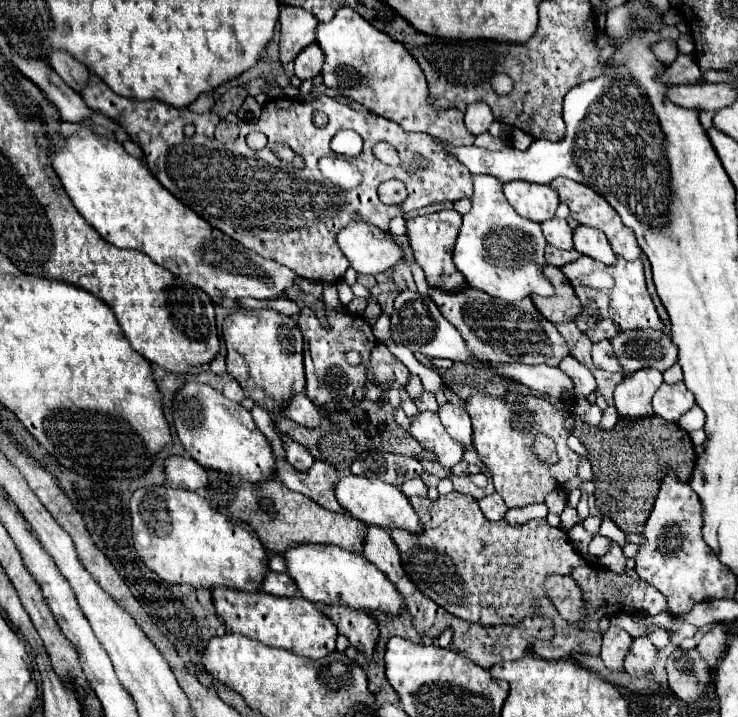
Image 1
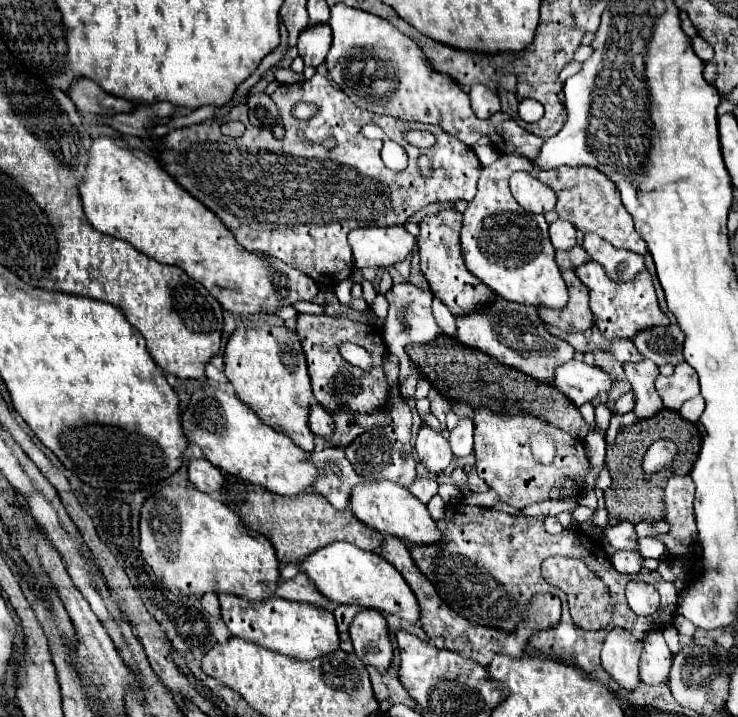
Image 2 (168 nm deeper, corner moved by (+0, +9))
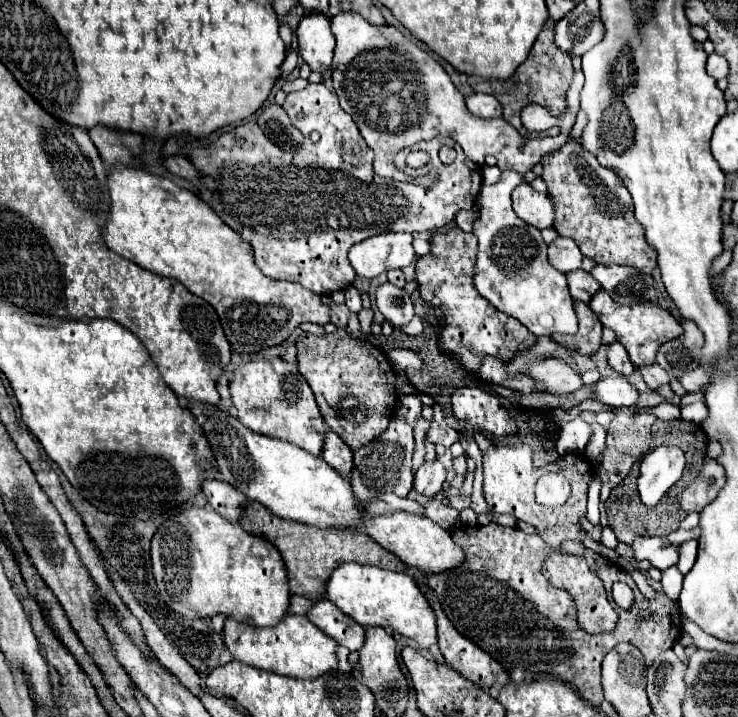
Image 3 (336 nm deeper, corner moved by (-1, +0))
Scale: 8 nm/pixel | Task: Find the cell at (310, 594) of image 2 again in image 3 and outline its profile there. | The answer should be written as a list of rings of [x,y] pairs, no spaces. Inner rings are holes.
[[[318,598],[310,610],[306,612],[306,618],[316,624],[322,632],[332,636],[338,644],[346,646],[350,652],[360,650],[364,644],[364,628],[354,622],[350,616],[342,614],[328,598]]]

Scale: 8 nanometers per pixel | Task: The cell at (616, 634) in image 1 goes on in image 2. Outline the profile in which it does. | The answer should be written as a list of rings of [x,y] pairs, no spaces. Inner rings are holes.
[[[615,627],[605,637],[601,665],[625,691],[633,691],[641,683],[639,679],[641,651],[643,643],[625,629]]]

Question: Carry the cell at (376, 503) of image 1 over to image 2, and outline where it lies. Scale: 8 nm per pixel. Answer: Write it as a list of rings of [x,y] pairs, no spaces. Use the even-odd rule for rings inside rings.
[[[371,481],[367,485],[357,485],[351,493],[351,511],[367,527],[381,531],[383,535],[393,535],[411,545],[433,545],[443,537],[437,523],[429,515],[427,505],[413,497],[405,487],[391,481]]]

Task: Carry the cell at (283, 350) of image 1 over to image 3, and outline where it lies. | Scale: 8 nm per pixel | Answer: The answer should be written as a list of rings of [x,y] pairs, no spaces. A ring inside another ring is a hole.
[[[284,358],[240,362],[232,372],[230,394],[238,408],[238,420],[242,420],[252,432],[288,440],[314,456],[322,454],[326,424],[320,416],[314,394],[296,364],[290,364]]]

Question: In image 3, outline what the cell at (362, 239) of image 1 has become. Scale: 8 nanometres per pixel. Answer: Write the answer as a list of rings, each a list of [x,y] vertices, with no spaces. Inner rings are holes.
[[[380,234],[350,248],[348,258],[352,268],[362,278],[376,278],[382,272],[404,268],[414,260],[410,234]]]

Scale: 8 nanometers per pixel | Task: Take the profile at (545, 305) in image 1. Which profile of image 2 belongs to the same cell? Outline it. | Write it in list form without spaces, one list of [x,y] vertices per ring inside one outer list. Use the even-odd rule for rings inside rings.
[[[563,271],[563,279],[569,287],[569,303],[561,311],[539,307],[539,317],[543,323],[555,325],[567,333],[587,331],[593,327],[593,313],[589,309],[589,291],[579,281],[579,277],[573,271]]]

